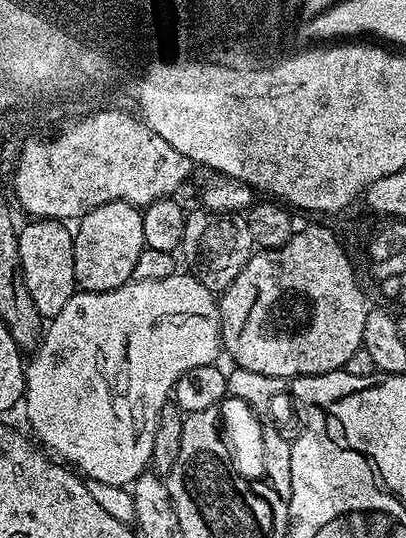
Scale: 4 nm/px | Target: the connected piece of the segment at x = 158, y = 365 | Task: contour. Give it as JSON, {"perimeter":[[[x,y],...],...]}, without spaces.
{"perimeter":[[[177,271],[165,279],[132,279],[104,293],[76,291],[59,314],[50,318],[34,350],[35,358],[32,361],[30,358],[25,369],[25,406],[30,432],[56,458],[74,467],[84,478],[130,486],[150,464],[159,416],[172,400],[177,379],[189,367],[216,364],[222,349],[223,326],[216,294],[190,272]]]}

